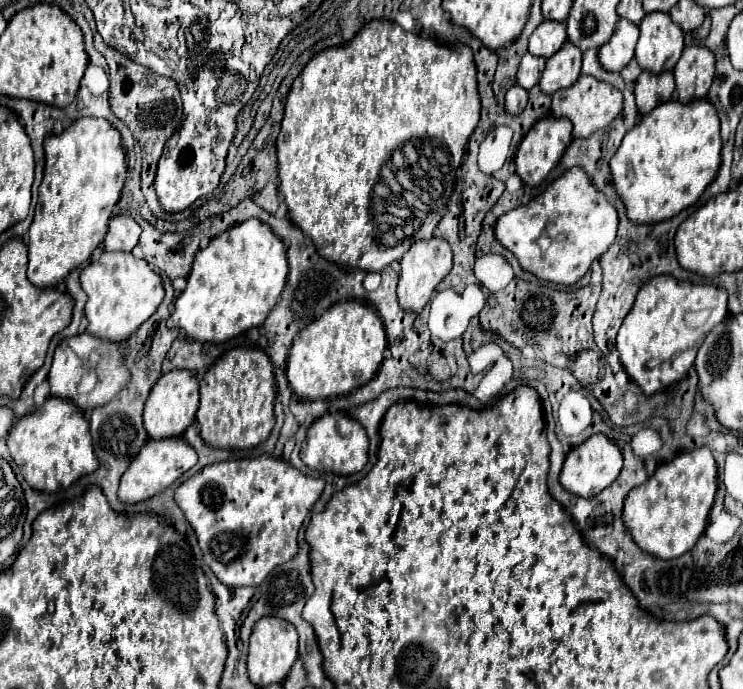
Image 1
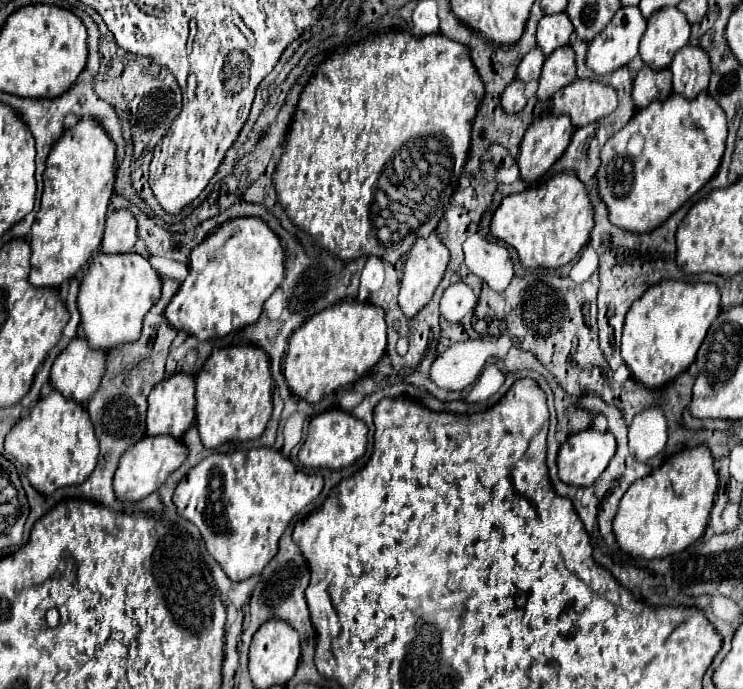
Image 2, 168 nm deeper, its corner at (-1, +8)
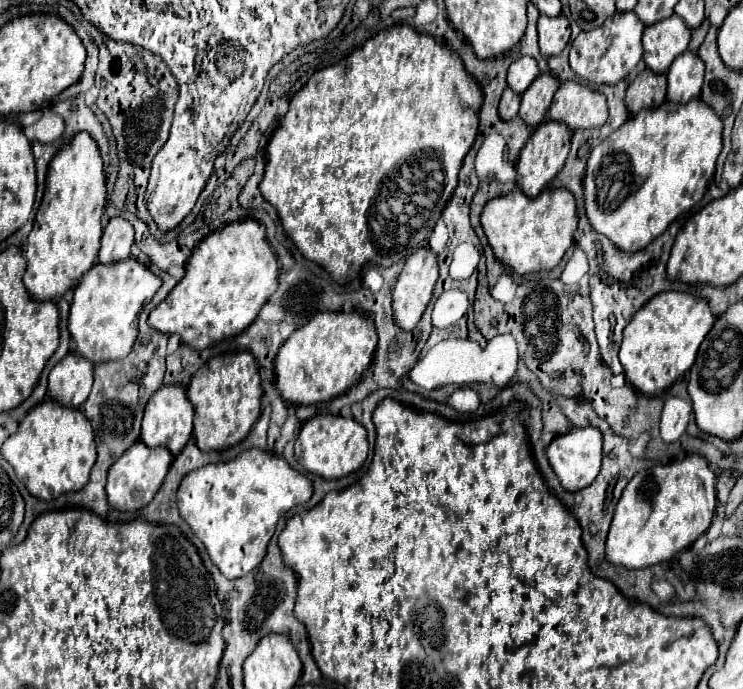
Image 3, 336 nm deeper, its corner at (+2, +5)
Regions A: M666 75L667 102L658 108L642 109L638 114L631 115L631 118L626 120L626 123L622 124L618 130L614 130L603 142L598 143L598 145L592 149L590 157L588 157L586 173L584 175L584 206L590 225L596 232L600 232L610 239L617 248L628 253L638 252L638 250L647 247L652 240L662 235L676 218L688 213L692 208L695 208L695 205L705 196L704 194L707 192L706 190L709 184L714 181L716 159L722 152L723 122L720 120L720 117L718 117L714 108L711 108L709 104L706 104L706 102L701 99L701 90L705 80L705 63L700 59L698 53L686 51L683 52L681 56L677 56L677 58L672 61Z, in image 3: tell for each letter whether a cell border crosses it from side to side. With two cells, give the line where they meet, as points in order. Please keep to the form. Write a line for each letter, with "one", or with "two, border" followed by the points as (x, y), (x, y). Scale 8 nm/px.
A: two, border (700, 97), (692, 97), (685, 102), (679, 103), (667, 101)

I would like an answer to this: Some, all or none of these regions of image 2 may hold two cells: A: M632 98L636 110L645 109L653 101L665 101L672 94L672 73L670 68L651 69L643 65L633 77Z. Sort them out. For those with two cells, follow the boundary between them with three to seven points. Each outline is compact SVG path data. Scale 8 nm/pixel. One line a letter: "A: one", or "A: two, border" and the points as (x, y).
A: one

